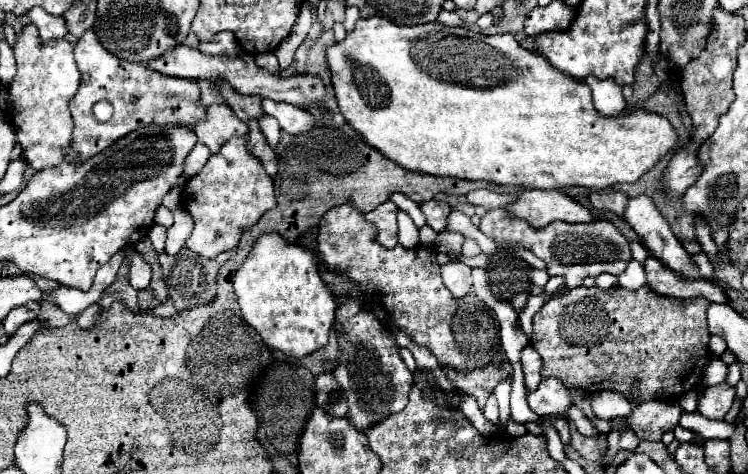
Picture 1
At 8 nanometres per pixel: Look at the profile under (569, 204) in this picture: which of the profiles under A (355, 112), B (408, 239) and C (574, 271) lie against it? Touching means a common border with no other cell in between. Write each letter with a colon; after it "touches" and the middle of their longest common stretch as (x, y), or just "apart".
A: touches (542, 188)
B: apart
C: touches (546, 224)

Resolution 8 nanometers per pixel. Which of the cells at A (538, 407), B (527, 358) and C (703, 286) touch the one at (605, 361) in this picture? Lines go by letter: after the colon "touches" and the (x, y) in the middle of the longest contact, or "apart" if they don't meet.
A: touches (556, 379)
B: touches (539, 356)
C: touches (676, 296)

